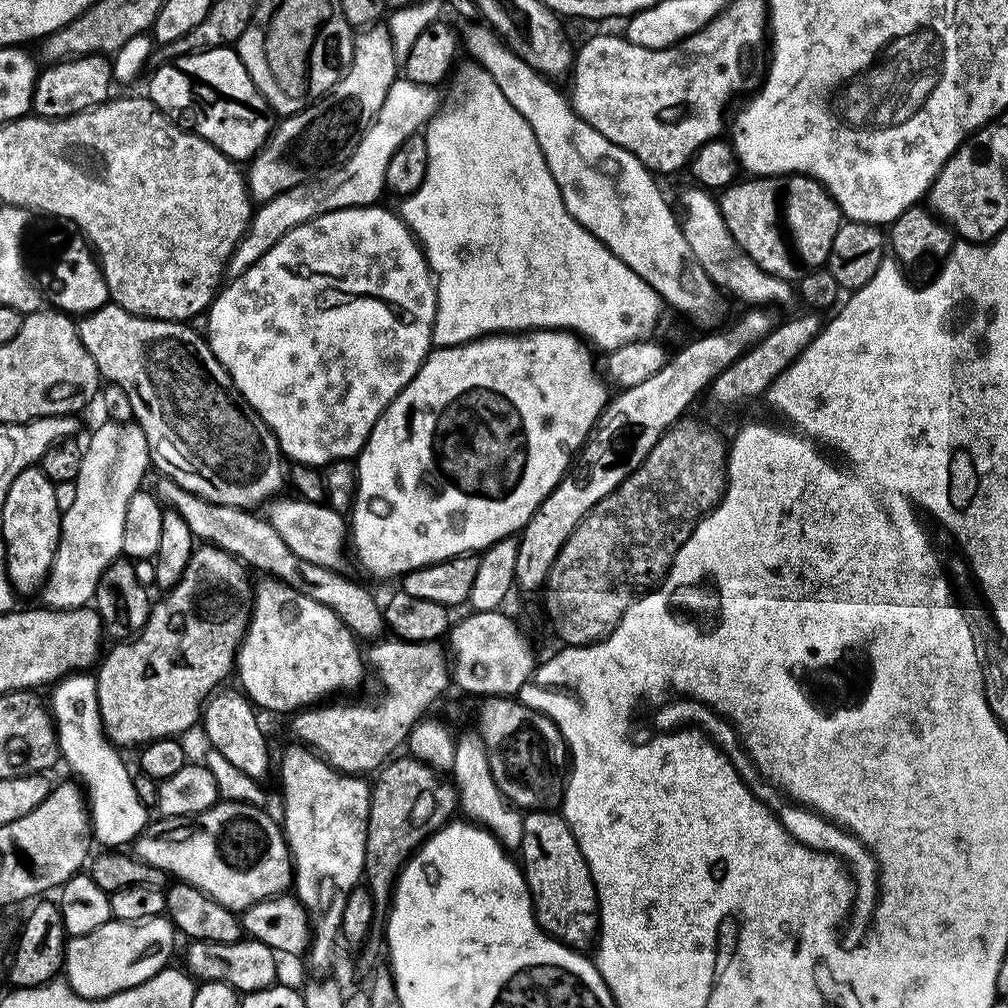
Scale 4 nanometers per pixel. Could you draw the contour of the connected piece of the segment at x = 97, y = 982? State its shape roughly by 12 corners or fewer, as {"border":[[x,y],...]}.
{"border":[[110,919],[64,945],[63,979],[97,1000],[169,967],[178,932]]}

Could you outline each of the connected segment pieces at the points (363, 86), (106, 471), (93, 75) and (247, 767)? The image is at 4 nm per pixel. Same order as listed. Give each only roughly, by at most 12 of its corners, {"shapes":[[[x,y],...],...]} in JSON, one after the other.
{"shapes":[[[387,27],[283,117],[247,165],[253,201],[345,164],[397,78]],[[103,421],[40,591],[93,601],[122,554],[126,506],[151,456],[135,421]],[[71,57],[36,77],[44,119],[96,108],[111,95],[111,59]],[[220,690],[202,709],[208,740],[260,780],[268,744],[247,696]]]}

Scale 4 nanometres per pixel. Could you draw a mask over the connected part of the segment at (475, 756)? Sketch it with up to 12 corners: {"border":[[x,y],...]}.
{"border":[[457,743],[458,808],[505,849],[522,842],[521,809],[494,782],[479,743]]}

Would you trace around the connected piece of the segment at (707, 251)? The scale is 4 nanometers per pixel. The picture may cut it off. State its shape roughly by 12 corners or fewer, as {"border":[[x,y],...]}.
{"border":[[681,190],[686,242],[719,289],[748,306],[788,304],[789,281],[761,268],[726,228],[717,199]]}

